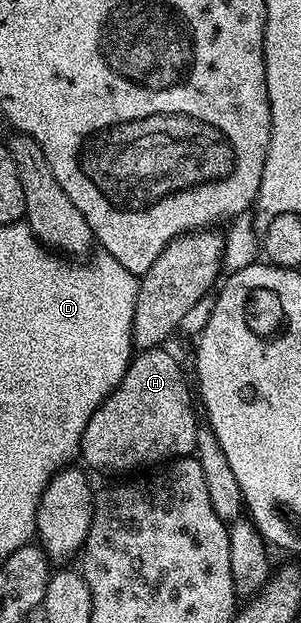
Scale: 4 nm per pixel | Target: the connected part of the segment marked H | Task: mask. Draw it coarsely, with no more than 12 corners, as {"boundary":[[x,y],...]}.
{"boundary":[[168,348],[136,352],[80,458],[123,473],[190,456],[199,422]]}

